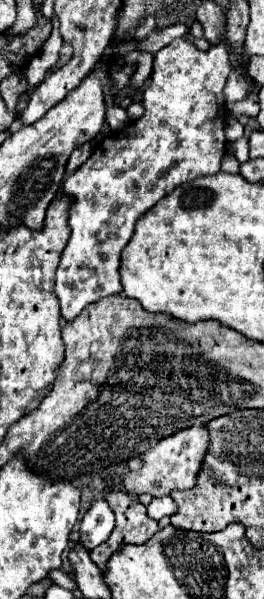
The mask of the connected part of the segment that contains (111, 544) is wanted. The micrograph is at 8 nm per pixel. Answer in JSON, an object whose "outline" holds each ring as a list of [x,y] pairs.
{"outline":[[[110,490],[104,498],[116,516],[116,526],[106,542],[92,550],[92,560],[104,570],[112,552],[124,544],[144,544],[158,530],[158,522],[146,516],[146,506],[126,492]]]}

